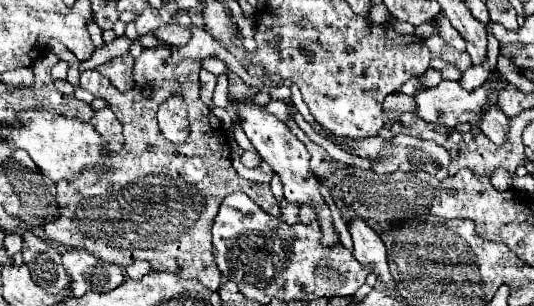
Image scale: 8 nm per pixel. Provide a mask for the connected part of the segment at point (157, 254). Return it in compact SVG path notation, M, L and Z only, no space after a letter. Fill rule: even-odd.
M166 44L146 48L134 70L138 84L154 86L152 98L140 96L140 88L122 94L96 70L80 74L80 86L94 96L104 98L120 120L124 144L120 152L110 153L111 167L100 169L99 179L92 171L85 170L72 182L58 182L62 216L44 226L48 240L86 250L92 256L122 268L130 266L134 260L146 260L152 270L172 272L180 278L196 278L208 290L220 288L220 270L214 262L210 236L220 202L232 192L244 192L274 218L280 218L280 208L270 184L244 180L232 168L230 152L222 152L228 138L222 122L200 100L200 70L202 60L184 60L184 64L174 62L170 46ZM172 94L180 94L188 104L190 134L182 144L170 144L158 126L158 102L168 100Z

